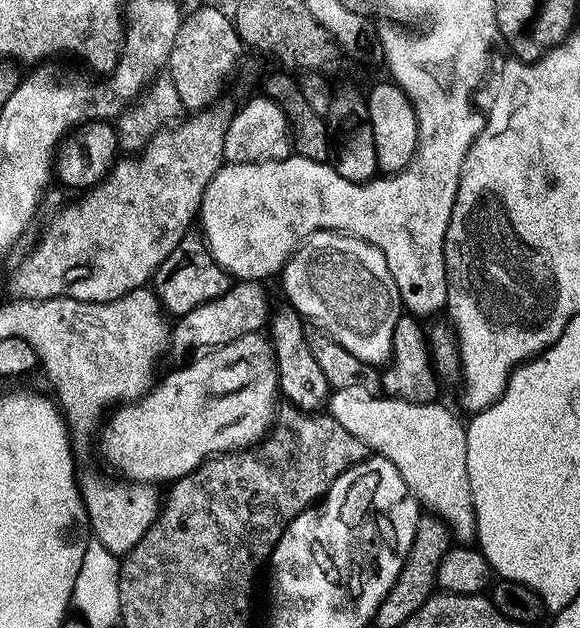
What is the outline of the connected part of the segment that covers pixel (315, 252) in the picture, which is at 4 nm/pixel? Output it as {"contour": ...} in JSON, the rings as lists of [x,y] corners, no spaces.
{"contour":[[[318,230],[300,242],[294,254],[283,265],[282,278],[283,290],[291,301],[288,302],[290,309],[326,330],[341,346],[353,352],[357,360],[371,367],[378,362],[386,363],[390,359],[393,328],[397,326],[401,303],[393,272],[389,272],[389,264],[376,246],[338,230]]]}

